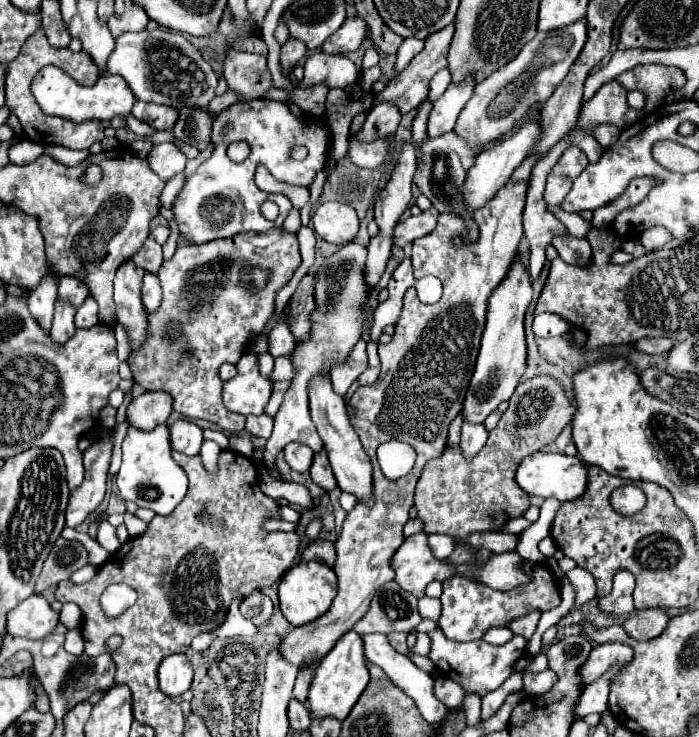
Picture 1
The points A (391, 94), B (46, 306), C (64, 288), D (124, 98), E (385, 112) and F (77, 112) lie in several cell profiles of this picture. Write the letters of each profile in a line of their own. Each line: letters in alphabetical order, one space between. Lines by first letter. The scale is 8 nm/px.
A
B
C
D F
E

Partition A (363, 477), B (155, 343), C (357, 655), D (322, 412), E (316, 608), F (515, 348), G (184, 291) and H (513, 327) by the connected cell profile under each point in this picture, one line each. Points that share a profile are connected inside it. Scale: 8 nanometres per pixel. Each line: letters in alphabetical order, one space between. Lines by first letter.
A D
B G
C
E
F H

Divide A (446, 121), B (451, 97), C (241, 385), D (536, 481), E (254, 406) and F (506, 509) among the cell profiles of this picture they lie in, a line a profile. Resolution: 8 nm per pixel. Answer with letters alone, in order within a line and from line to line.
A B
C E
D
F

